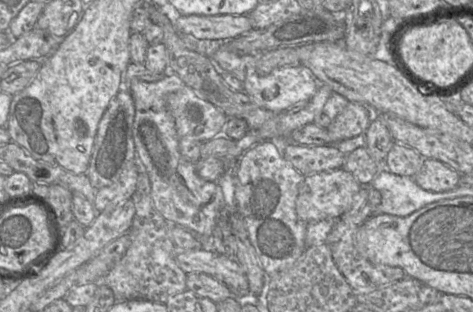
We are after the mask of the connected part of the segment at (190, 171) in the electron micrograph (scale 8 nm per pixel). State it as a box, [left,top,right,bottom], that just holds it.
[128,69,225,238]

